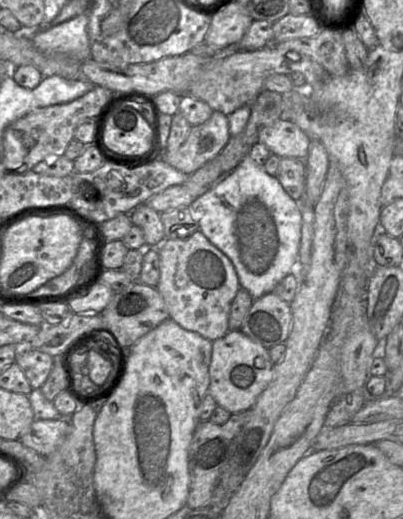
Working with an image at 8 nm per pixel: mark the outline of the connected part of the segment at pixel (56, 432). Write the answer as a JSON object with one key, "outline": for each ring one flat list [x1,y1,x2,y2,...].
{"outline":[[69,418,36,419,20,435,19,441,42,456,54,452,68,434]]}

